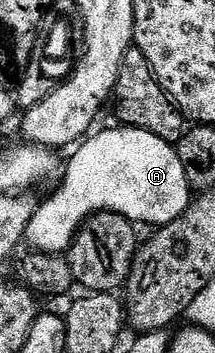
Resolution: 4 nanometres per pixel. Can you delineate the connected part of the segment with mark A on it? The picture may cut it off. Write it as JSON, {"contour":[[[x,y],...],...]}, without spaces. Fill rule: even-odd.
{"contour":[[[117,129],[102,130],[95,138],[87,137],[73,151],[75,154],[71,156],[70,163],[67,166],[65,163],[64,173],[61,175],[62,187],[38,211],[35,209],[31,213],[30,222],[26,225],[25,241],[31,242],[34,245],[31,247],[37,253],[61,255],[69,251],[74,235],[78,233],[83,223],[99,212],[121,214],[135,224],[147,222],[150,228],[157,228],[167,226],[169,222],[176,220],[190,205],[192,191],[186,178],[185,166],[180,162],[175,147],[147,130]]]}

